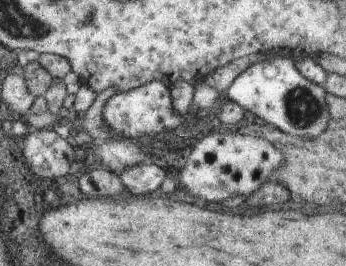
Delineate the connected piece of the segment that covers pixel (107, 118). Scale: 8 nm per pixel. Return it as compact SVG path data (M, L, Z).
M150 81L147 84L133 88L133 90L119 92L119 94L111 96L103 104L101 120L109 128L111 134L123 136L123 138L139 138L139 136L159 134L164 130L179 128L187 122L185 116L173 114L169 89L159 81Z

